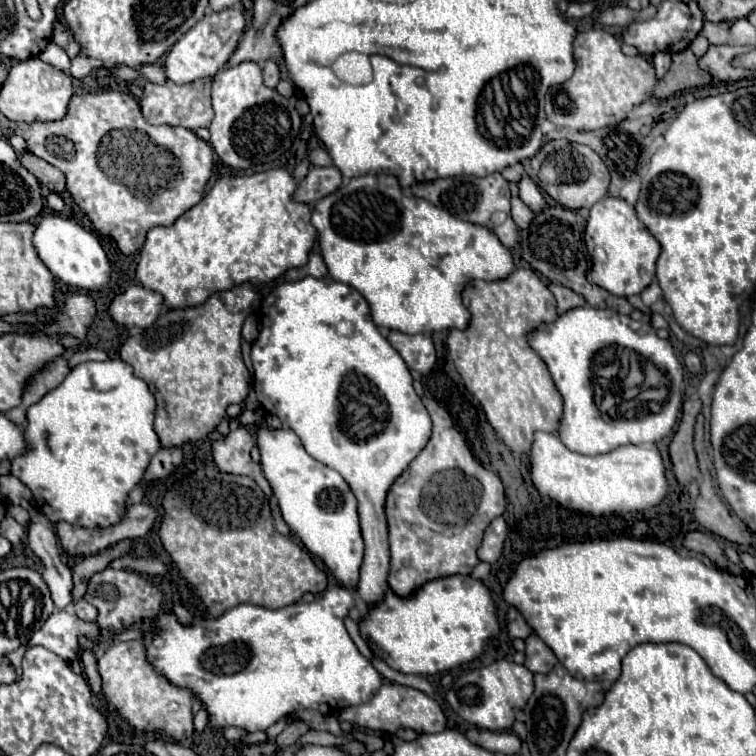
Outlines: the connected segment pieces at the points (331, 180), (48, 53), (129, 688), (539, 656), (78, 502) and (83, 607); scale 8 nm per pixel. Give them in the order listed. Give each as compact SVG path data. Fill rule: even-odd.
M330 165L330 167L312 167L310 173L298 183L298 189L294 193L294 199L300 203L316 205L326 195L334 193L342 183L342 173Z
M48 43L46 45L46 49L38 55L42 61L46 61L46 63L50 63L52 67L56 67L56 69L60 69L60 71L66 71L66 69L70 69L70 57L66 55L66 51L62 49L62 47L58 47L56 43Z
M118 641L112 647L108 647L106 653L98 657L98 671L102 675L104 695L120 711L120 715L130 723L132 729L144 731L144 733L160 731L162 735L174 741L184 741L194 733L194 725L192 725L192 697L194 695L192 691L172 685L162 673L156 671L154 665L146 657L146 645L142 641Z
M532 633L526 639L526 663L524 665L532 673L550 673L556 663L558 663L558 659L552 653L552 649L538 635Z
M122 359L80 363L66 375L58 389L28 409L28 425L24 431L28 451L12 461L12 475L32 489L36 507L52 523L66 521L88 529L112 527L126 515L128 493L144 479L150 459L162 449L154 431L154 411L156 399L152 391Z
M80 599L78 603L74 603L74 607L76 607L76 615L80 619L84 619L84 621L94 621L96 615L98 615L98 609L94 605L90 605L88 601L84 601L84 599Z

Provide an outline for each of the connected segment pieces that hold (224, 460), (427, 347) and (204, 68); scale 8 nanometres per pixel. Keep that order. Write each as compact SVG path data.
M238 427L236 431L230 431L224 441L212 443L214 463L222 473L252 477L270 495L270 485L262 475L260 463L254 463L250 457L252 447L254 447L252 433L246 427Z
M398 331L388 333L390 345L402 355L406 365L418 373L430 373L436 363L436 349L426 335L404 335Z
M228 7L220 13L204 15L188 33L184 33L166 57L166 75L172 83L184 85L202 77L214 77L216 71L224 67L224 63L234 53L240 35L244 31L244 15L240 7Z

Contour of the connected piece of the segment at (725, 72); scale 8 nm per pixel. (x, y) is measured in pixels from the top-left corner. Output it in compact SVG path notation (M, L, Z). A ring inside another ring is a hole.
M710 47L708 53L698 61L698 65L710 73L712 77L716 77L718 81L738 81L734 79L734 67L732 67L732 59L734 59L734 47Z

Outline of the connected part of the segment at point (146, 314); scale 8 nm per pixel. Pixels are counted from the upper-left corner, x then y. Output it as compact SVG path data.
M132 285L132 287L128 287L126 293L118 295L118 297L112 301L112 305L110 305L110 315L112 315L114 321L116 321L118 325L122 325L122 327L136 327L136 325L138 325L138 327L150 327L150 325L156 321L156 317L160 315L162 307L164 307L164 299L162 299L160 293L150 291L150 289L144 289L142 285Z

